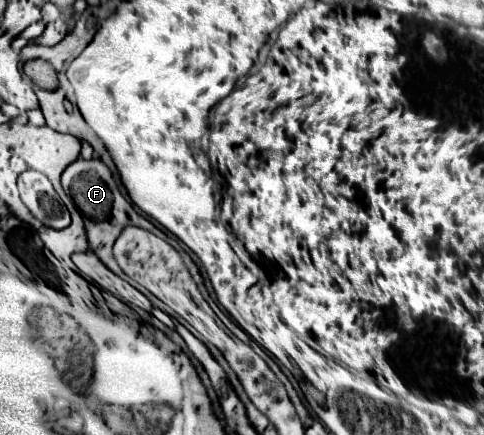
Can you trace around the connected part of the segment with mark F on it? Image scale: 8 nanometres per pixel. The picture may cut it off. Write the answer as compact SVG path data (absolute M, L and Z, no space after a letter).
M79 157L77 161L73 161L73 165L69 165L69 169L65 169L63 177L71 177L71 191L69 191L69 195L71 195L71 199L75 201L77 209L81 211L81 215L83 215L83 219L85 219L85 223L87 223L89 249L95 251L95 255L97 255L113 273L117 273L119 277L125 277L125 275L119 271L119 265L117 265L115 257L111 255L111 247L113 247L115 239L119 237L121 229L127 227L127 225L135 225L135 227L143 227L143 229L153 231L157 237L169 241L169 243L181 253L183 261L191 259L191 257L187 255L183 243L181 243L177 237L165 233L163 229L159 229L157 225L153 225L149 219L145 219L143 215L139 215L139 213L133 209L133 205L123 197L123 193L119 191L119 185L117 185L115 179L111 177L111 169L109 169L101 159L93 157L93 159L87 161L87 159Z

